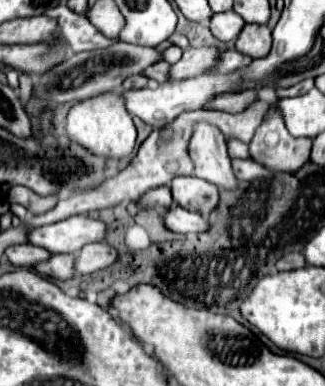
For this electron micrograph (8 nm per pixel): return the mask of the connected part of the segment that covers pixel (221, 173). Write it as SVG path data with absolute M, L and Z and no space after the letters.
M197 125L189 143L189 155L195 165L195 177L227 191L235 191L239 187L239 181L231 171L231 159L227 155L223 133L219 133L213 125Z

